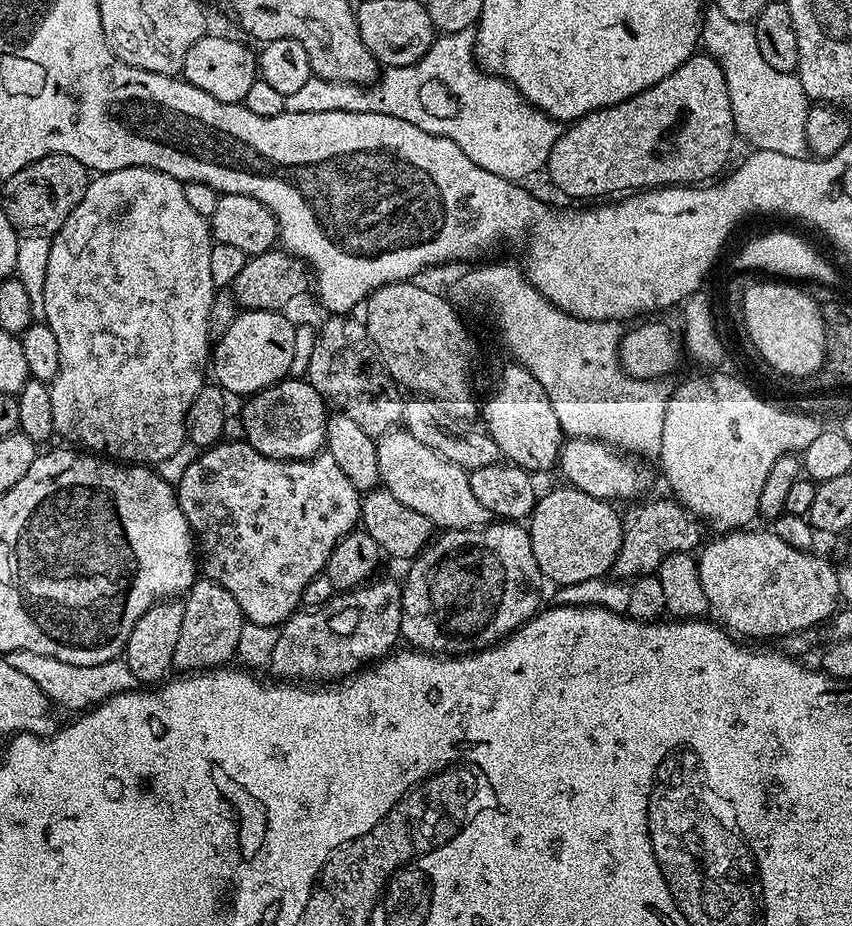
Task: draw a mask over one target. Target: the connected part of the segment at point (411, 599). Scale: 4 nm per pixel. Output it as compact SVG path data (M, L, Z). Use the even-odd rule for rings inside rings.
M493 522L485 524L483 528L441 531L407 568L408 577L402 580L400 589L400 635L403 643L408 643L405 645L417 652L445 656L480 652L517 632L542 608L540 595L546 587L546 579L534 558L529 529L520 522Z

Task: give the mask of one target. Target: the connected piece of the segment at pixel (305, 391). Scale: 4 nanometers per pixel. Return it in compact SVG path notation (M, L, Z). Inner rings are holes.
M307 379L279 380L277 384L272 384L269 388L263 388L262 391L247 397L243 404L244 409L238 413L238 419L242 425L242 436L250 446L254 446L254 450L275 460L310 460L313 456L319 456L325 451L326 426L330 412L322 394L318 394L318 390L314 390L314 386L308 383Z

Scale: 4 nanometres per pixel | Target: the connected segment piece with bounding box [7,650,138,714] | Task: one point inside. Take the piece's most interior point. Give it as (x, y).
(79, 688)

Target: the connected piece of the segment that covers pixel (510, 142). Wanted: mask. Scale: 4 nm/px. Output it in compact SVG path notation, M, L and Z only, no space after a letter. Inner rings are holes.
M471 31L437 35L421 60L410 66L385 67L376 86L372 89L363 84L339 84L313 76L286 98L286 108L306 114L326 110L385 112L414 122L418 130L450 138L482 170L517 182L547 165L550 150L562 131L557 121L532 107L510 81L490 75L476 63Z

